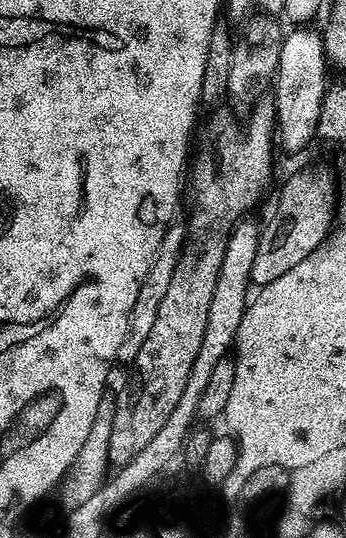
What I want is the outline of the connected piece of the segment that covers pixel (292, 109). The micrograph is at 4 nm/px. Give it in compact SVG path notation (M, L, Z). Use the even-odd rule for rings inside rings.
M294 26L287 31L279 46L279 64L272 77L274 93L274 115L276 136L290 152L298 152L311 139L315 139L320 118L320 106L328 87L326 80L325 47L322 45L322 32L314 26Z

